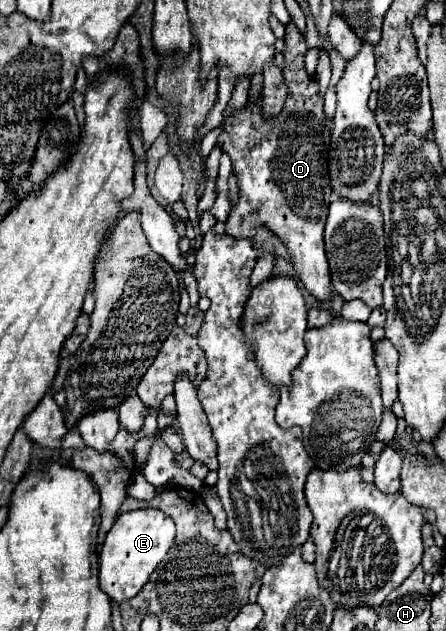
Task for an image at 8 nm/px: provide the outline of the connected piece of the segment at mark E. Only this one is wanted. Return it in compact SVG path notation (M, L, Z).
M153 508L121 514L107 532L107 538L99 554L101 590L117 604L139 594L143 584L149 580L151 572L159 566L159 562L165 558L173 542L175 542L175 522L167 514Z

